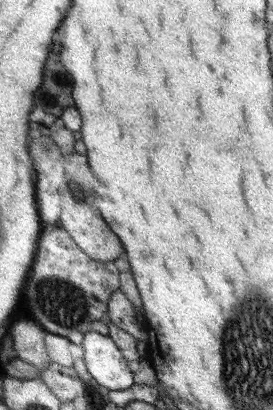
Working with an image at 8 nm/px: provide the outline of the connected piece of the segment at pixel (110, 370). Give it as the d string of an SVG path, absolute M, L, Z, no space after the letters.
M92 330L85 333L82 347L86 367L99 385L108 391L124 391L133 387L134 373L112 337Z

